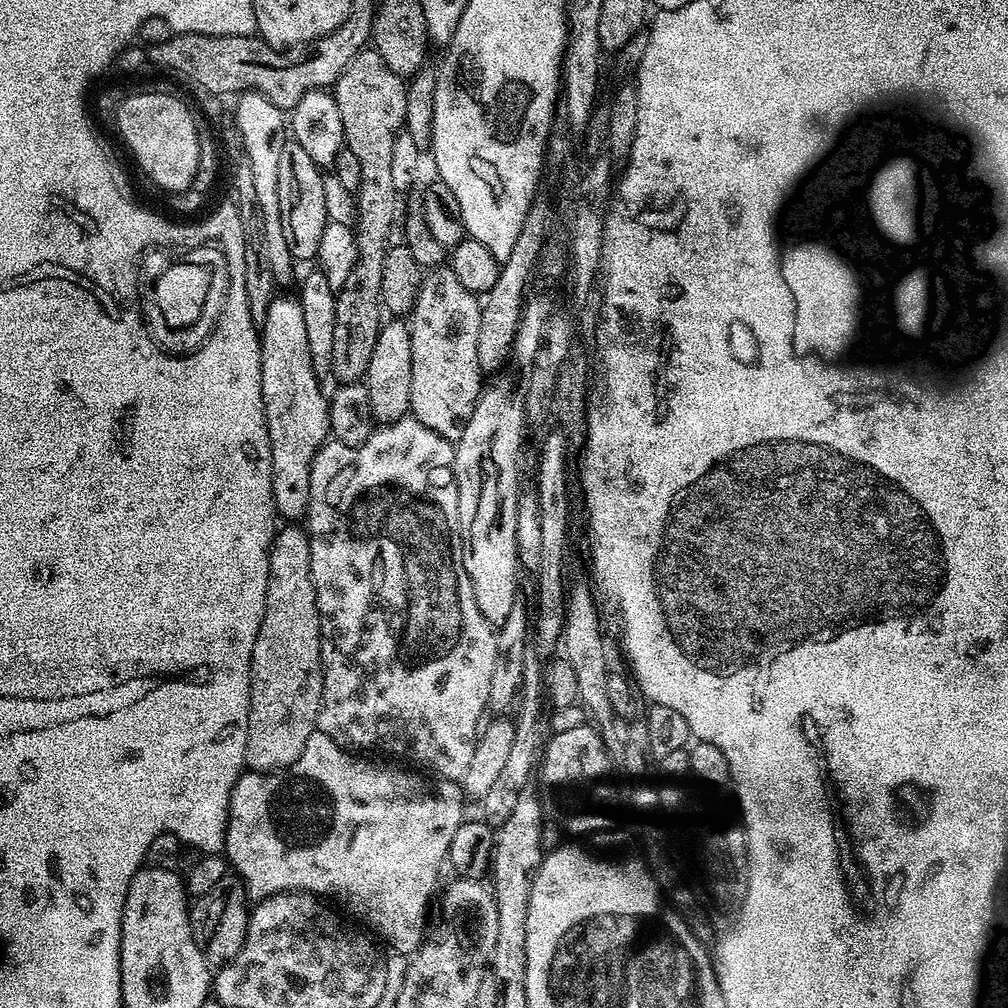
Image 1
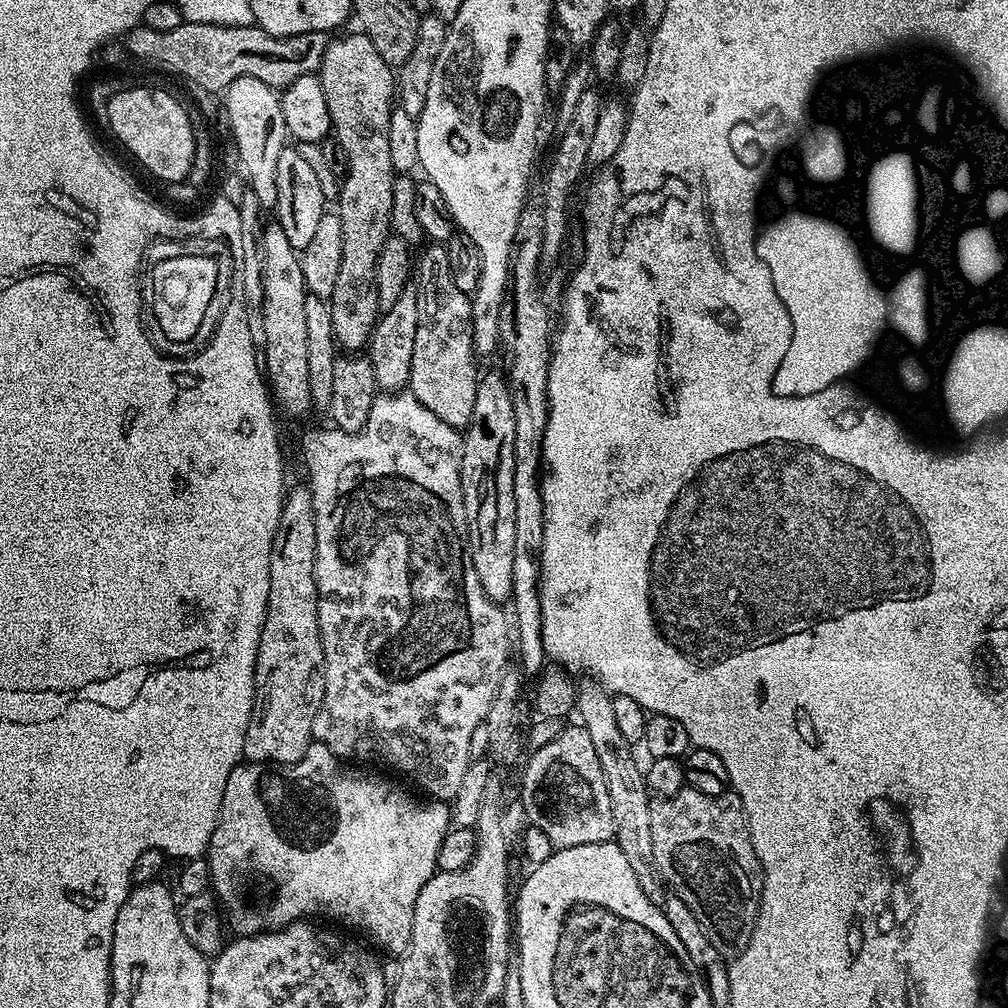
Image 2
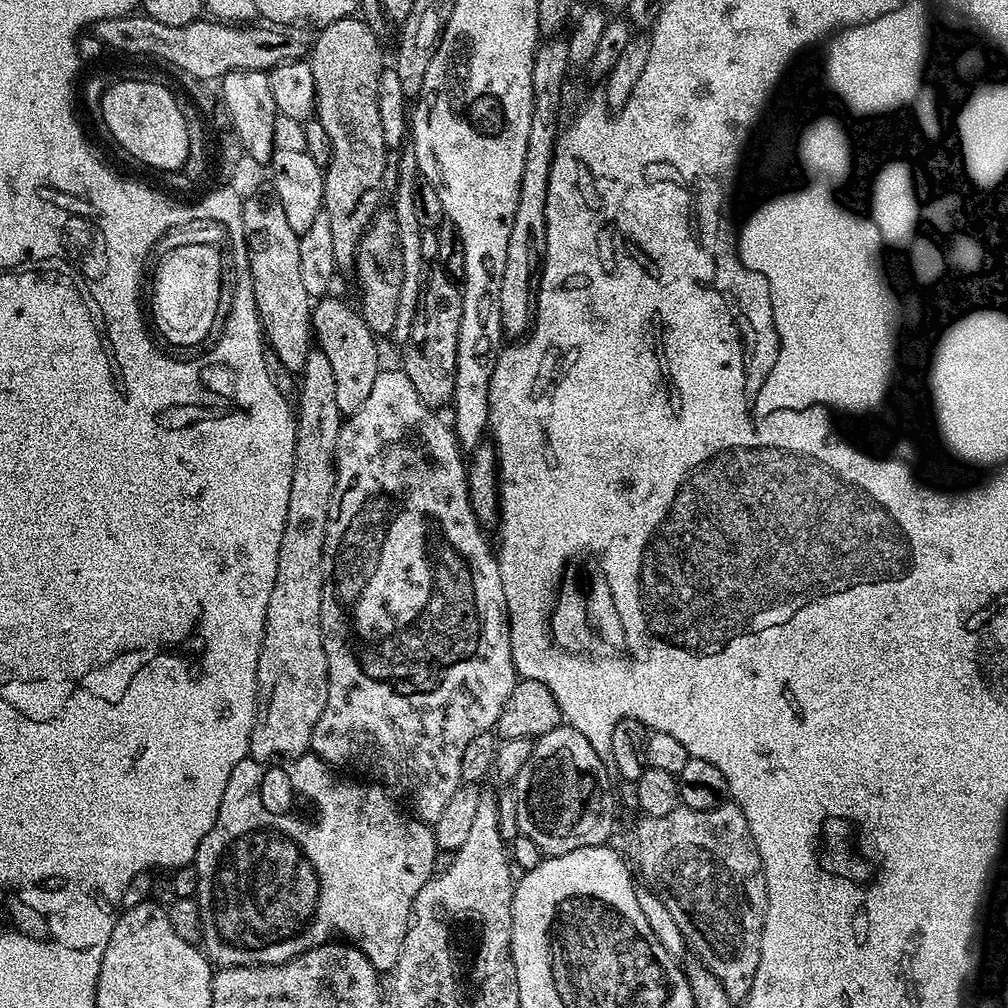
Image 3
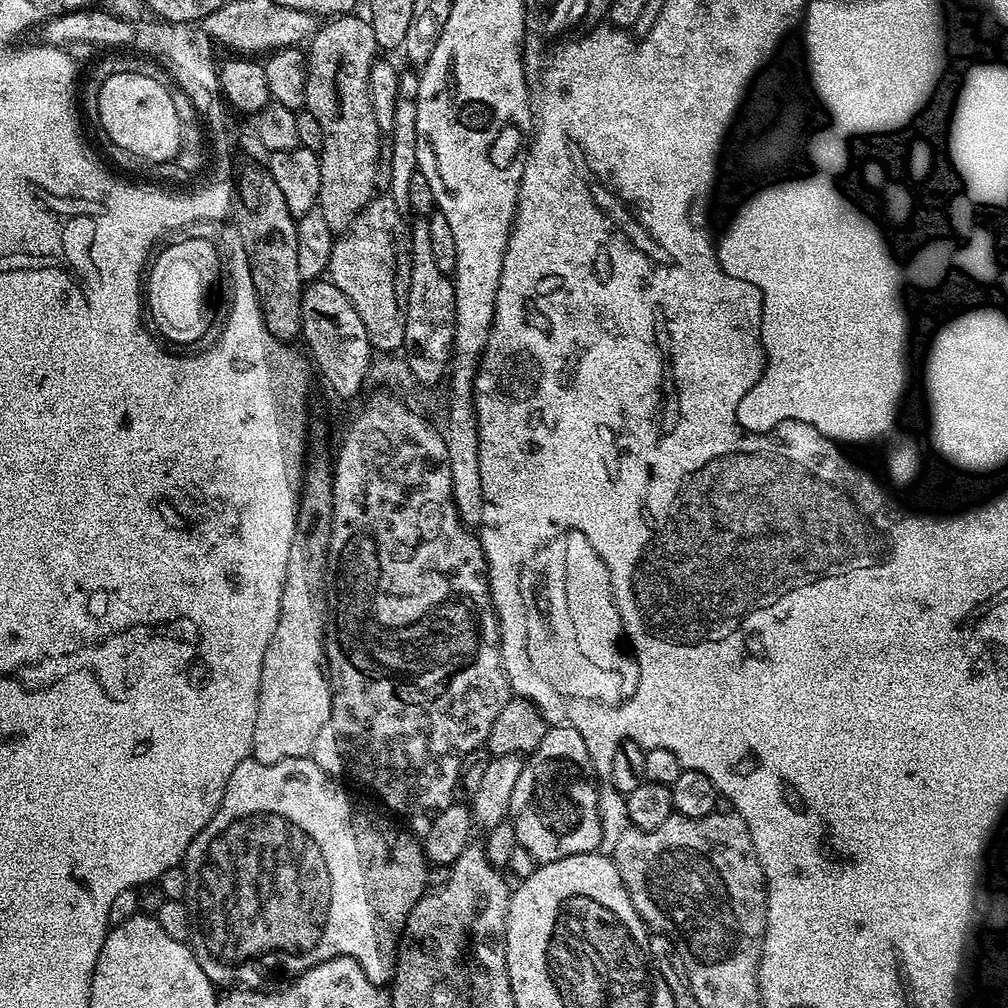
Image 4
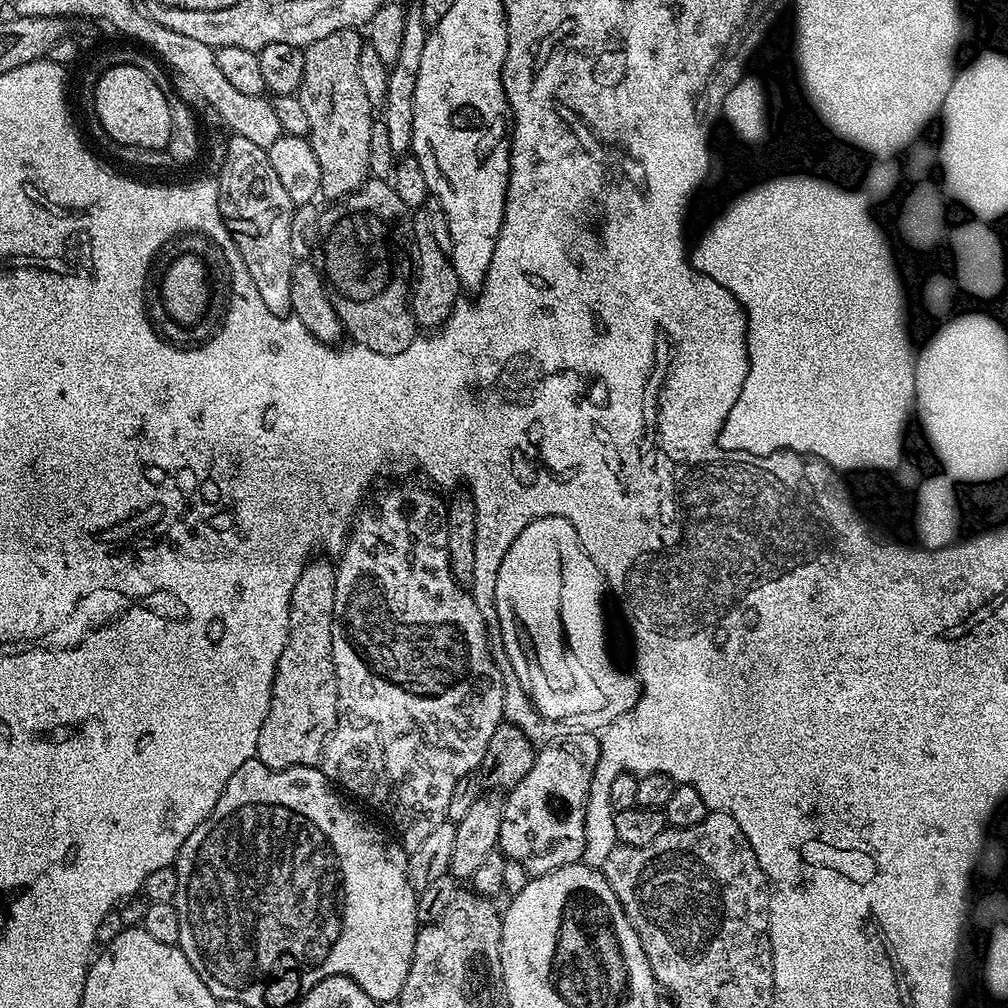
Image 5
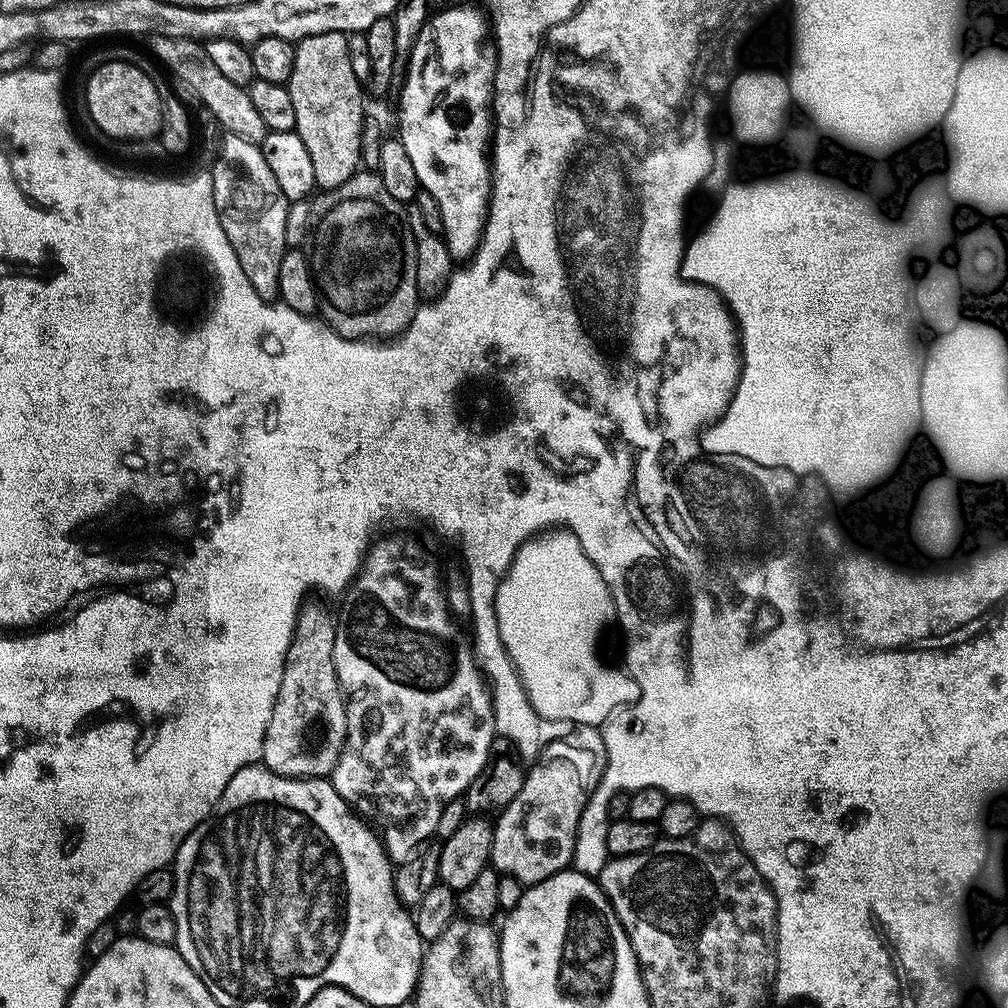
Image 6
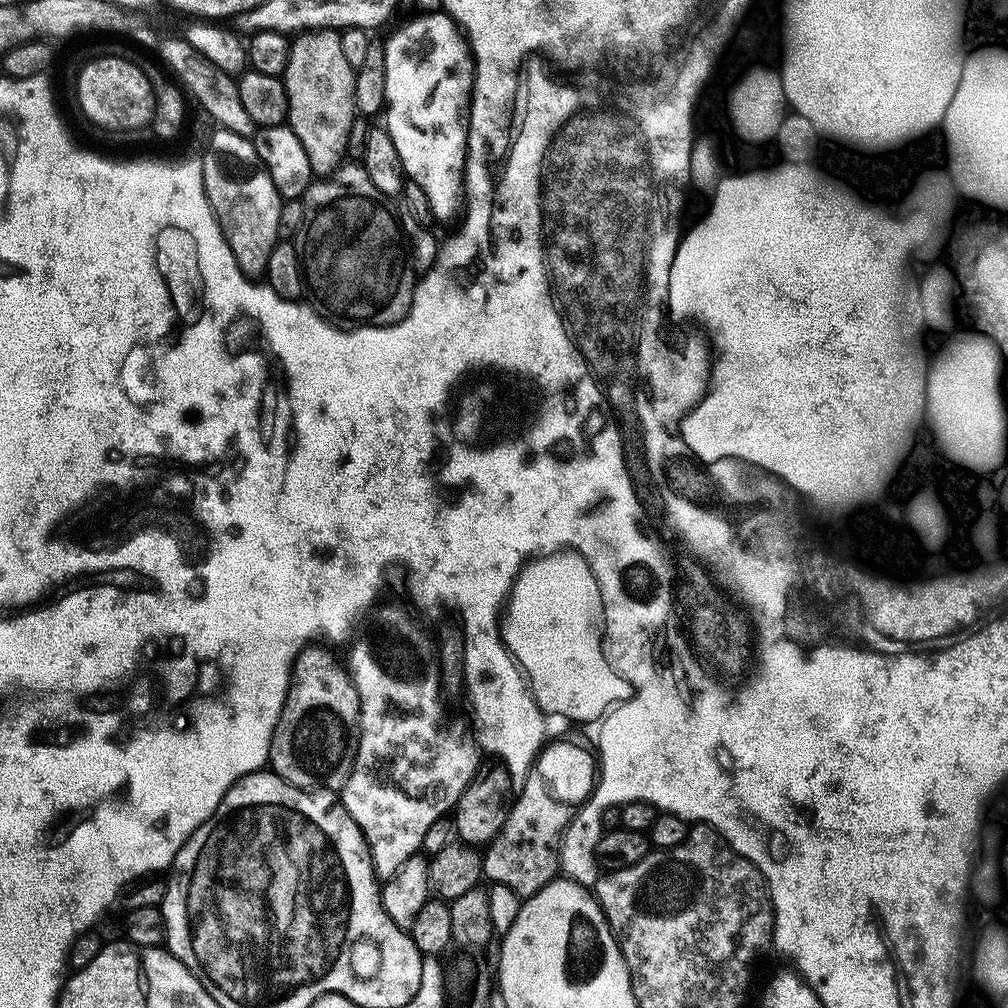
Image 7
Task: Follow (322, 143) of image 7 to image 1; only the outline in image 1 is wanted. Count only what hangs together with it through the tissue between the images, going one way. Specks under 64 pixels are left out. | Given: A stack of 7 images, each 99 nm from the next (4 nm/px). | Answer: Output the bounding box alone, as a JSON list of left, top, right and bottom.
[332,50,407,384]

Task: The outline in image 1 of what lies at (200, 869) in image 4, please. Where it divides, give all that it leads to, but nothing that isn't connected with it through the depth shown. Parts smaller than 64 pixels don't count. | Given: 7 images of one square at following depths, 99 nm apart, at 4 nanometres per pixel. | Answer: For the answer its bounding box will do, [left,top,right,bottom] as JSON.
[223,732,466,954]

